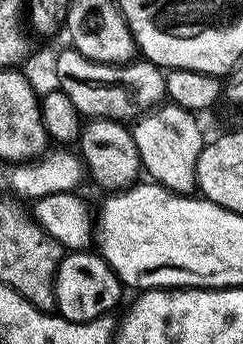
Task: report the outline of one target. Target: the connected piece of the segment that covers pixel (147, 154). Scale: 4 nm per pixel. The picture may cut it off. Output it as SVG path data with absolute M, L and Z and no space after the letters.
M161 104L155 110L148 111L143 118L136 119L131 127L143 173L175 194L191 195L196 190L198 156L206 141L206 135L200 131L200 122L196 118L199 117L186 108Z

